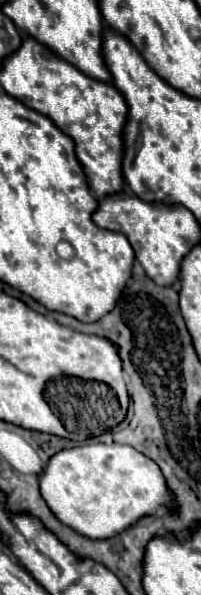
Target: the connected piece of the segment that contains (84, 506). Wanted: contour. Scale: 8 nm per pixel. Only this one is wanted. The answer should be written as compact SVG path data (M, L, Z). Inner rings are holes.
M116 442L58 452L40 474L40 492L62 524L90 540L112 538L140 518L156 516L174 504L174 492L170 492L158 464L132 446Z

